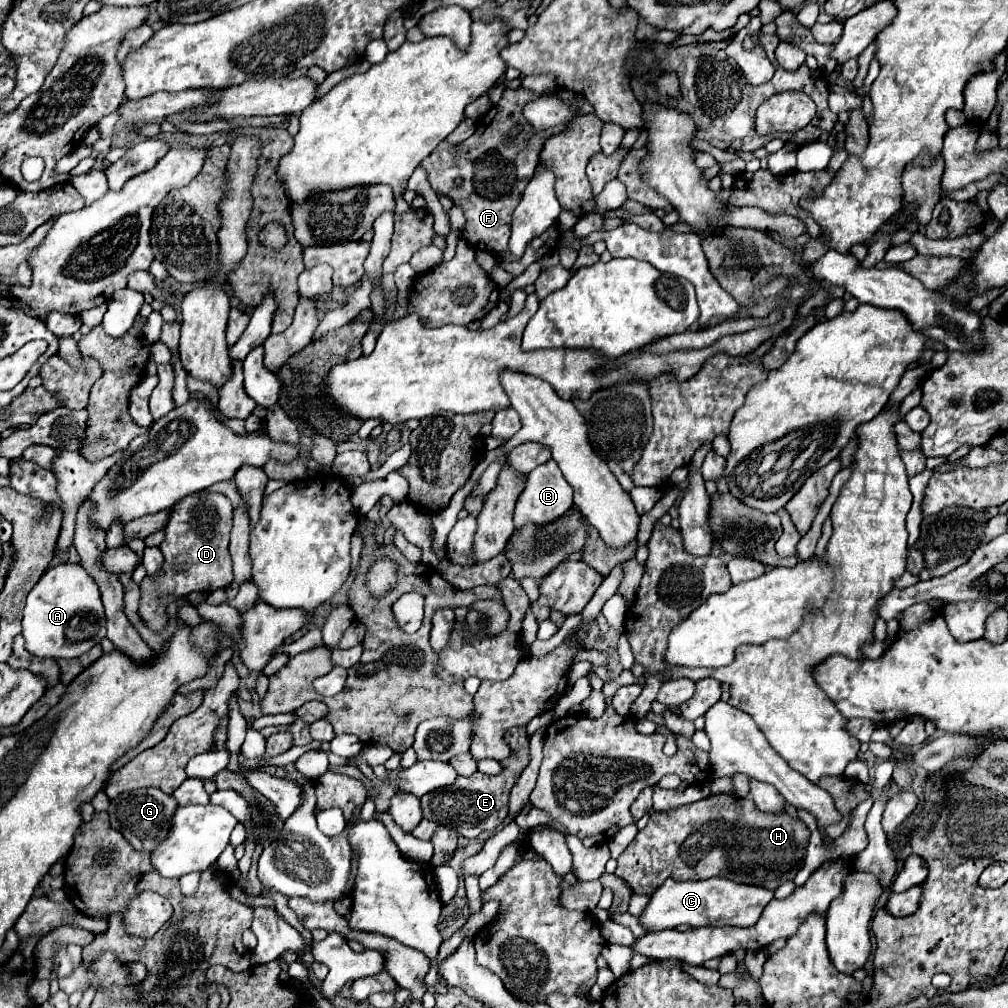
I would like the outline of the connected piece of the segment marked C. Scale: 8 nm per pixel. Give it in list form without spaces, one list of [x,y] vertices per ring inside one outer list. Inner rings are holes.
[[[712,877],[704,881],[674,881],[666,879],[652,895],[646,905],[646,909],[640,913],[638,921],[648,931],[664,931],[664,929],[676,929],[680,925],[688,927],[750,927],[758,921],[760,913],[772,901],[774,893],[756,887],[756,885],[742,885],[734,883],[724,877]]]

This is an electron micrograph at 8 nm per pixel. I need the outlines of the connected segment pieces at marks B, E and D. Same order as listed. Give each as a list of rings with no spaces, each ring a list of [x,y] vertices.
[[[550,459],[550,461],[542,463],[540,467],[536,467],[534,471],[528,473],[526,489],[516,503],[514,525],[516,525],[516,529],[520,529],[528,521],[532,521],[536,525],[538,523],[548,523],[552,519],[558,519],[560,515],[564,515],[572,505],[574,505],[574,489],[570,487],[570,483],[566,483],[558,463],[554,459]]]
[[[514,727],[514,729],[506,735],[506,739],[512,737],[512,735],[514,735],[512,755],[510,755],[508,759],[500,761],[500,763],[504,765],[504,771],[502,771],[500,775],[486,775],[486,773],[476,771],[472,777],[460,777],[452,787],[444,787],[444,789],[440,789],[440,791],[432,791],[432,793],[424,795],[424,797],[422,797],[422,813],[424,813],[424,817],[428,817],[428,819],[434,821],[434,823],[448,823],[448,817],[458,817],[460,821],[468,823],[470,827],[480,827],[482,831],[496,831],[496,829],[504,823],[504,819],[508,817],[510,789],[514,787],[518,775],[524,771],[524,767],[526,767],[528,761],[530,761],[530,755],[528,755],[528,735],[526,735],[524,727],[522,727],[522,729],[520,729],[520,727]]]
[[[206,493],[206,495],[188,495],[178,505],[172,507],[170,521],[166,525],[166,537],[160,545],[164,553],[164,567],[158,577],[146,577],[140,585],[140,617],[148,623],[150,629],[160,631],[166,623],[166,607],[158,605],[158,593],[176,593],[188,595],[192,591],[210,593],[220,587],[228,587],[234,581],[232,561],[228,555],[228,539],[232,529],[232,503],[222,493]]]

